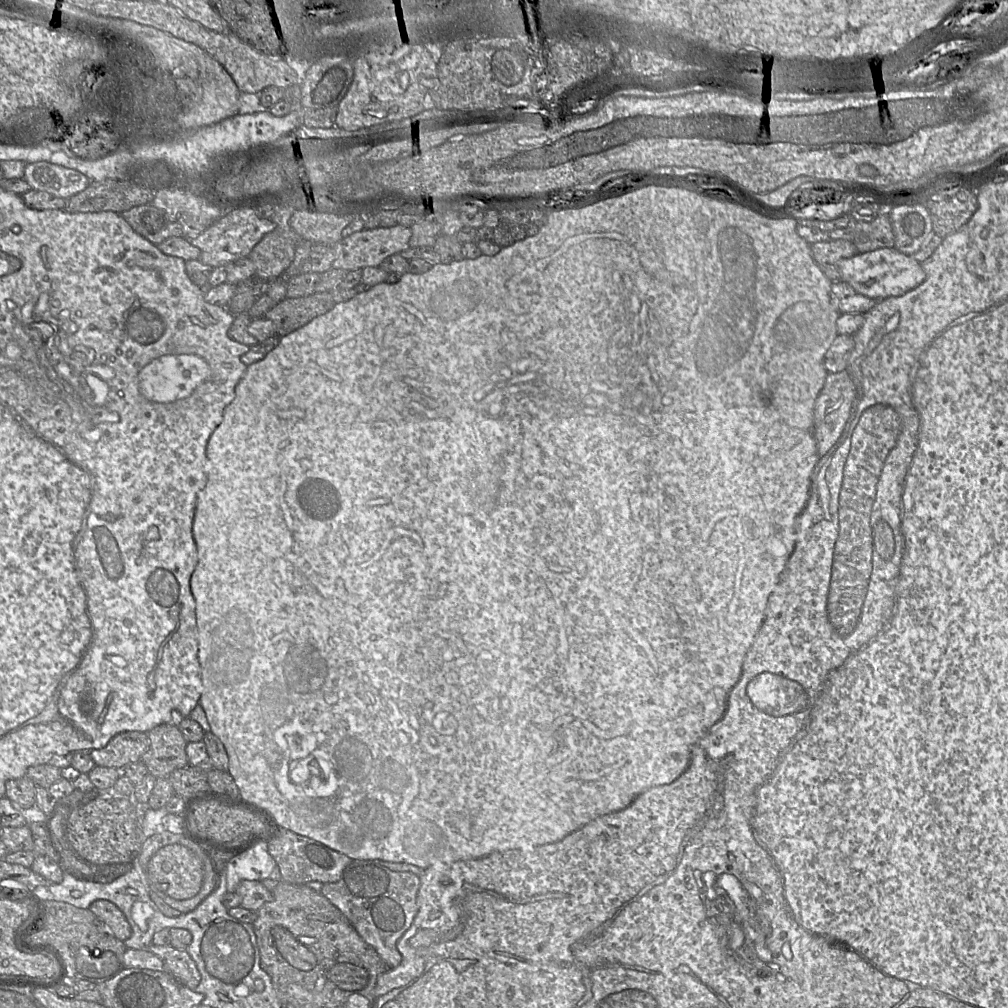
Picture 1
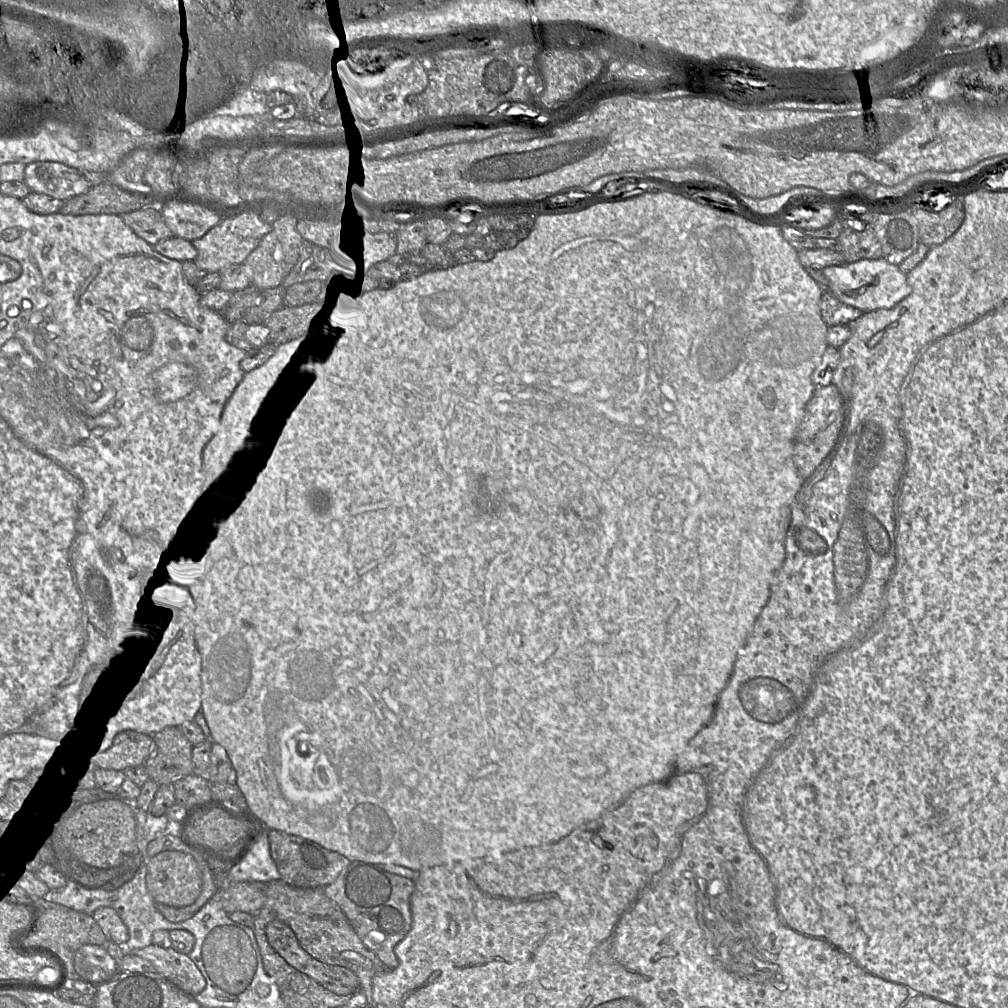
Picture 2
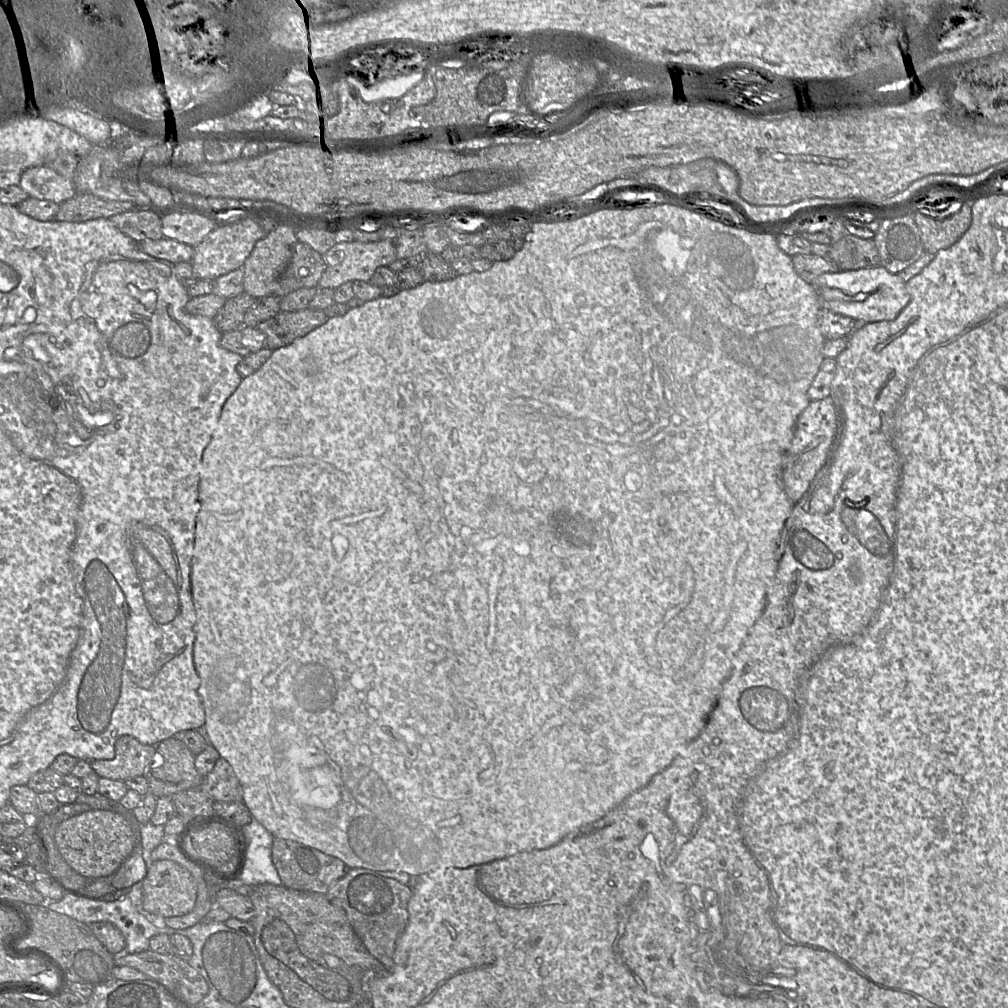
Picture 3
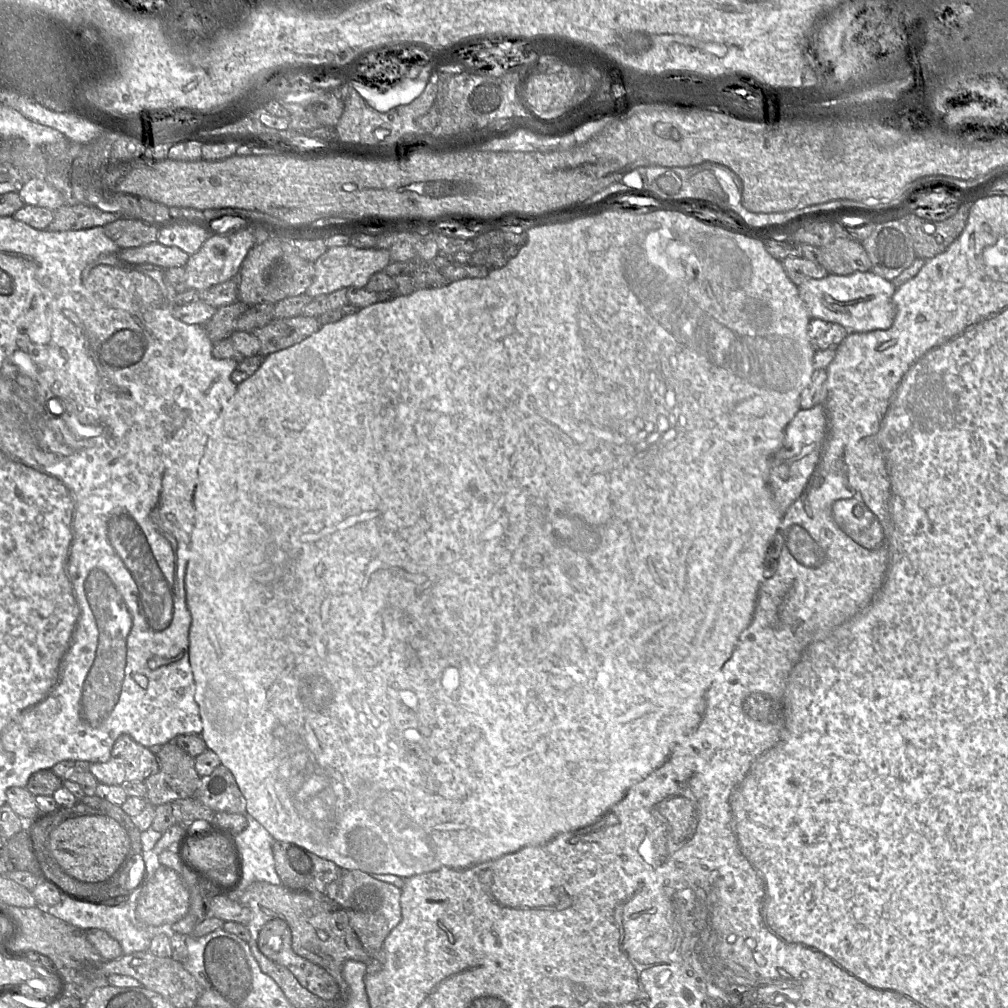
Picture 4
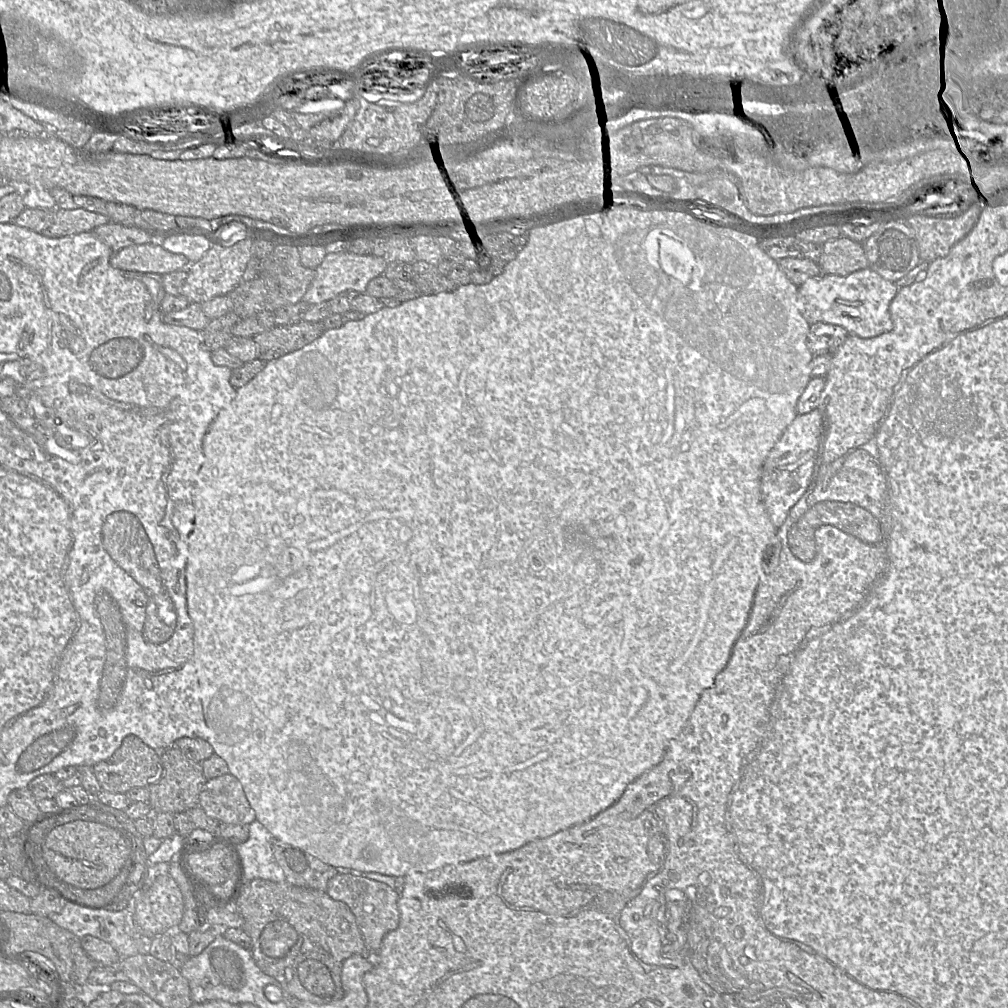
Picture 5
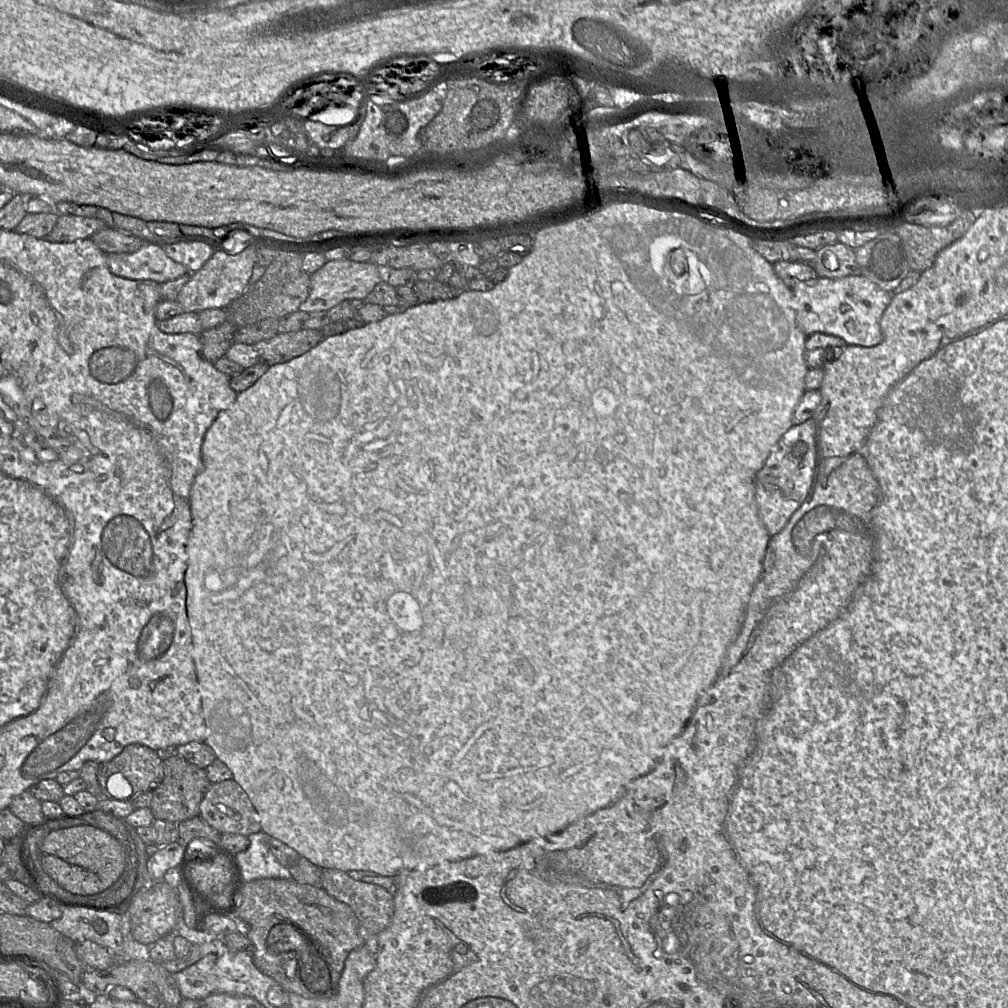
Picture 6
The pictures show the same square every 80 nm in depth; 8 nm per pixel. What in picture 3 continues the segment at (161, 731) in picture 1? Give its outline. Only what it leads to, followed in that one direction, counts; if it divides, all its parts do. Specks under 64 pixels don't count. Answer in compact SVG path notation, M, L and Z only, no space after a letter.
M176 736L158 743L155 761L145 773L149 792L159 798L200 787L203 776L196 769L195 756Z

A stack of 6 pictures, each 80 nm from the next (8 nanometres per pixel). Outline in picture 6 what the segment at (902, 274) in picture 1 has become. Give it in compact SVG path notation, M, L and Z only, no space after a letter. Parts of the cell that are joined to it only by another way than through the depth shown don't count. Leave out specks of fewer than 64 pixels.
M815 277L790 289L798 326L807 336L826 333L841 338L847 345L857 346L875 346L882 341L881 318L893 293L881 289L867 277Z

